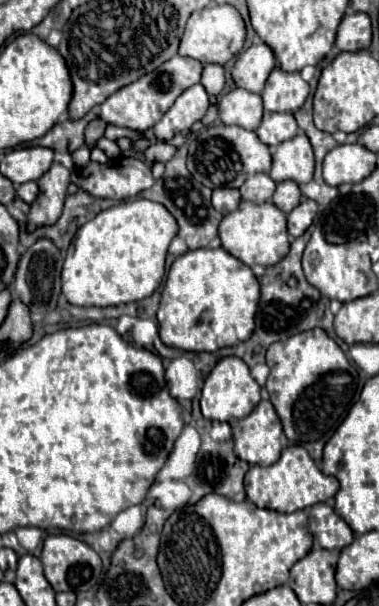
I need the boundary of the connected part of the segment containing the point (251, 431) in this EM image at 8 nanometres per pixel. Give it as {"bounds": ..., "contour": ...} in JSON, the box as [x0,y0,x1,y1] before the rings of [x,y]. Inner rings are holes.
{"bounds":[231,401,283,465],"contour":[[[261,401],[247,417],[231,421],[231,429],[235,429],[233,451],[249,465],[273,465],[279,459],[283,449],[281,445],[283,429],[281,429],[281,419],[277,417],[277,411],[273,409],[271,401]]]}

